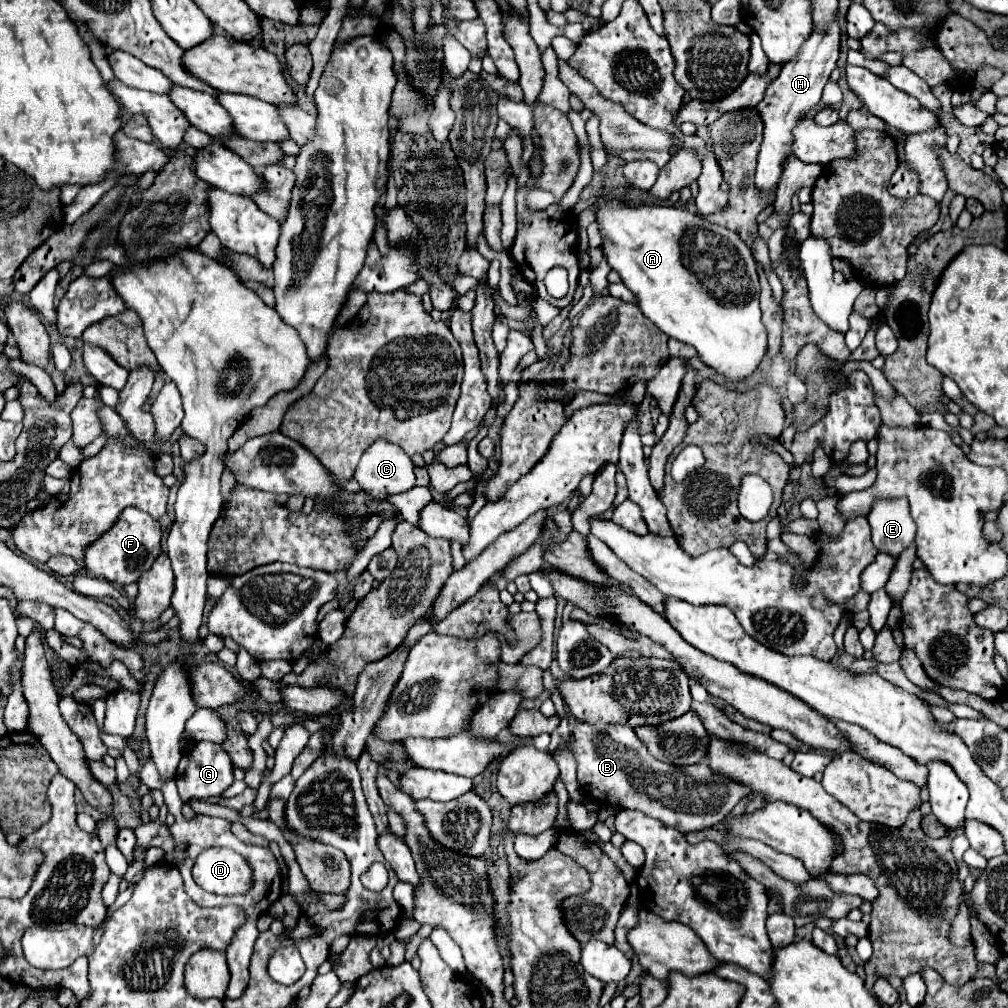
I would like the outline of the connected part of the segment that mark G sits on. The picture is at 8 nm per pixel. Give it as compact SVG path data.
M200 741L192 747L190 753L184 753L178 773L176 773L176 785L180 785L180 799L208 799L208 797L220 797L230 785L234 783L234 763L228 757L228 753L210 741Z

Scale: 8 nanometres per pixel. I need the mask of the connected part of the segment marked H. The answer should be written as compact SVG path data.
M834 17L828 25L814 29L812 35L802 45L802 49L798 51L798 55L790 59L786 67L782 67L778 79L768 85L764 99L756 107L764 121L764 141L758 155L756 185L764 193L770 193L776 189L782 173L782 161L788 155L792 155L794 125L798 125L800 117L804 117L810 111L810 107L814 107L822 97L822 89L828 83L830 73L836 67L836 61L840 55L840 35L842 35L842 29L838 23L838 17Z

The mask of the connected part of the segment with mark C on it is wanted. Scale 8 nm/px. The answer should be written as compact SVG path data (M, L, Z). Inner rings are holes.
M376 441L366 449L354 479L374 501L384 501L388 495L408 491L416 485L410 457L388 441Z

